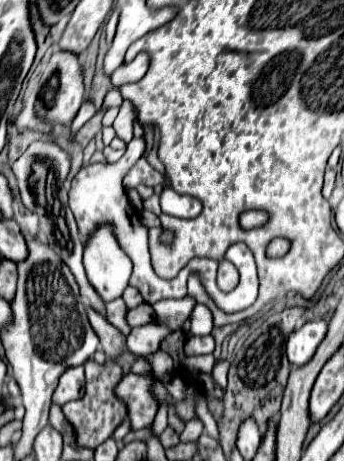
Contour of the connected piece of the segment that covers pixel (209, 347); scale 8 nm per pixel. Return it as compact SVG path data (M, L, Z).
M211 335L204 337L192 336L184 344L186 356L211 354L215 350L215 341Z

